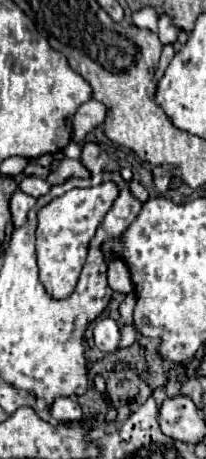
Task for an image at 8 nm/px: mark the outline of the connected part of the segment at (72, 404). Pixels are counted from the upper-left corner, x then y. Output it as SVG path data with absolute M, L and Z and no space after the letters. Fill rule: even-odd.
M61 396L53 402L51 414L53 414L53 418L57 418L63 424L83 420L83 412L81 412L81 406L79 406L77 398L67 398L67 396Z

